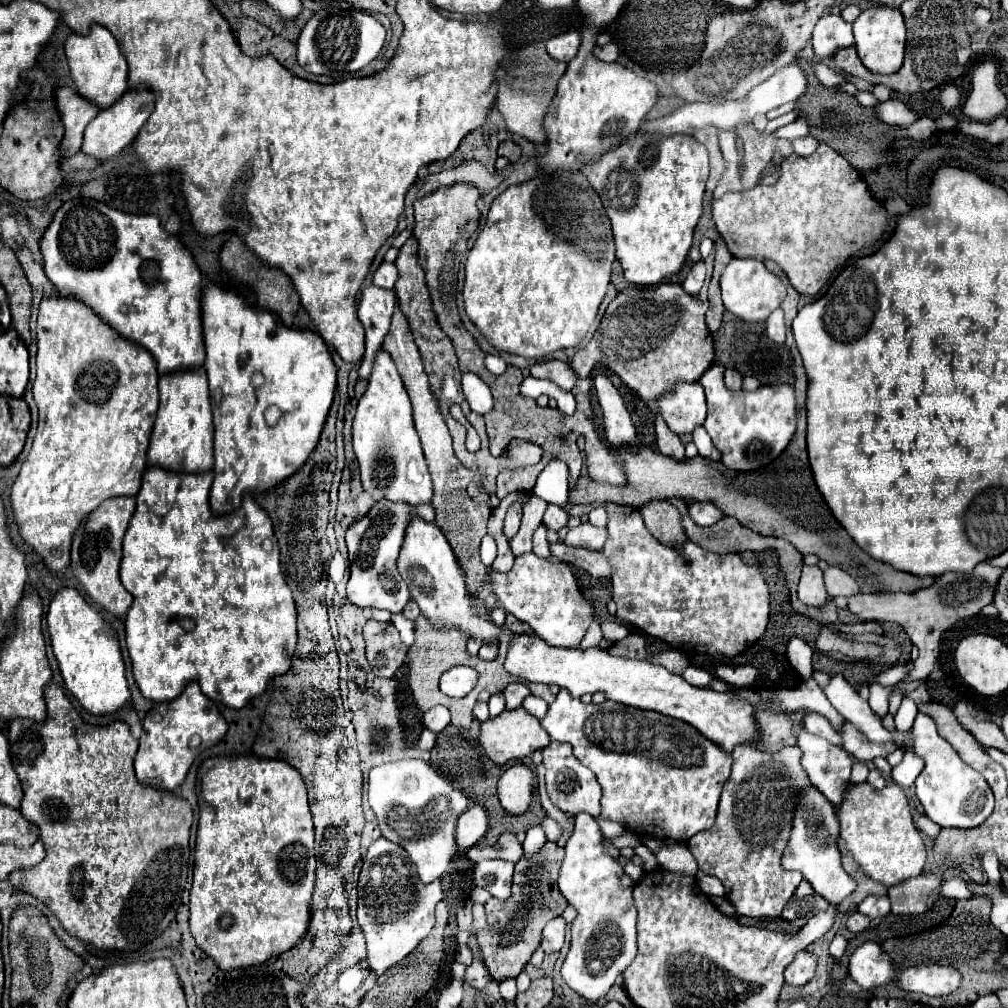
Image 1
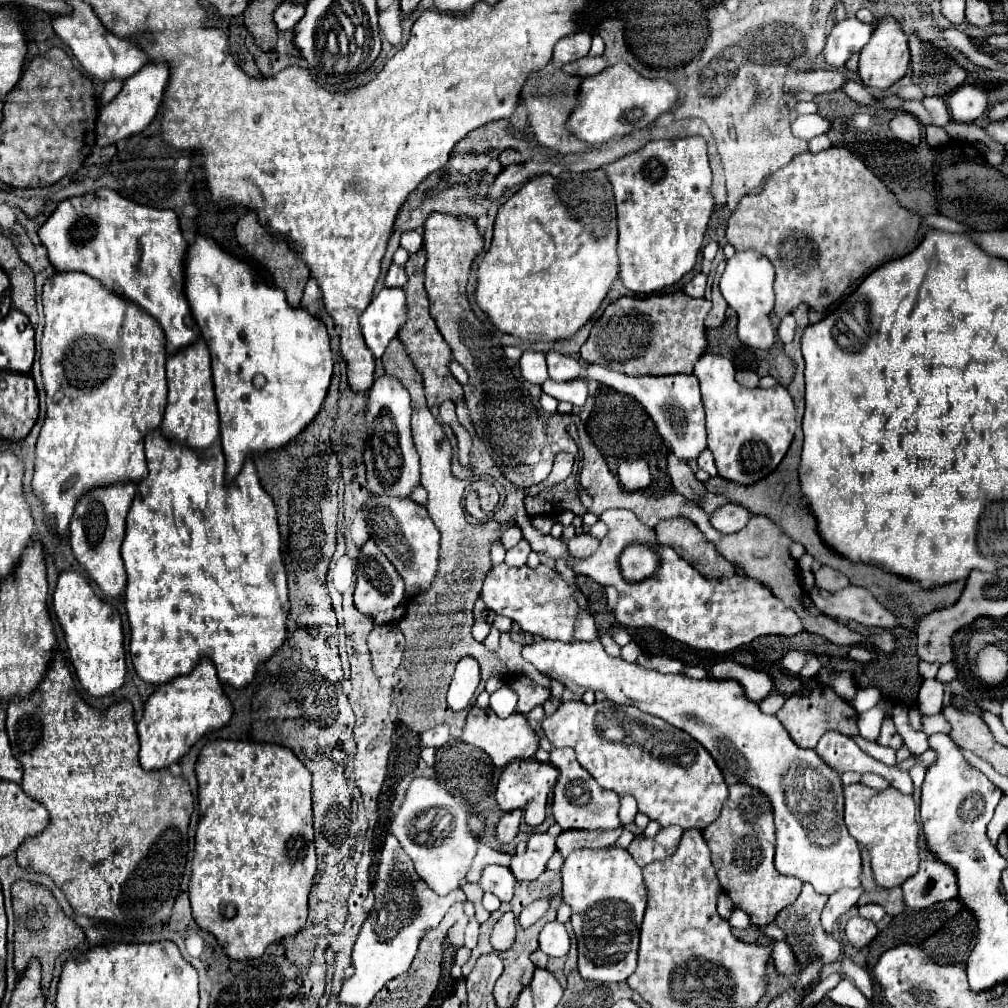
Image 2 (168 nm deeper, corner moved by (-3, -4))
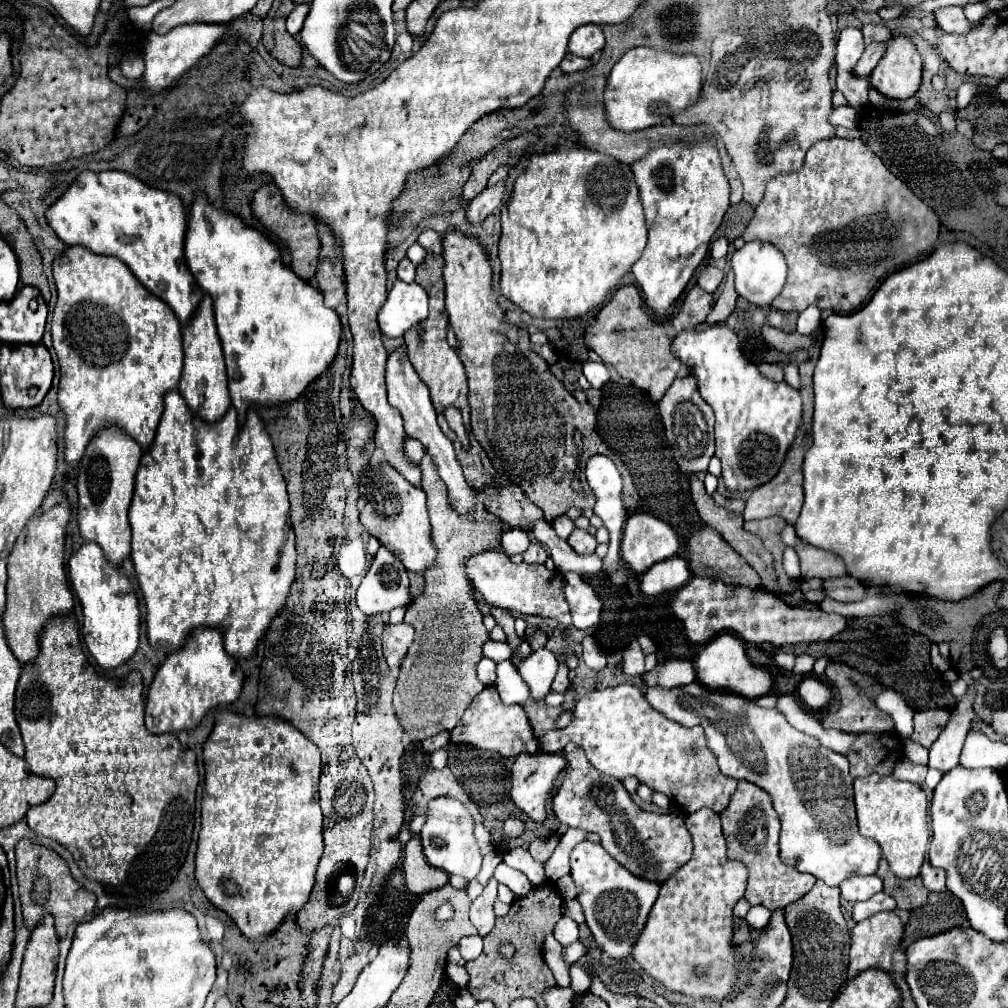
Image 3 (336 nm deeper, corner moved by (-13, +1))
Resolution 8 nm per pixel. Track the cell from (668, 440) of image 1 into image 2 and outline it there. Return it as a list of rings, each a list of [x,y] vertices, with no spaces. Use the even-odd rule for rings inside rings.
[[[672,451],[668,453],[668,473],[672,477],[674,489],[686,499],[698,503],[704,497],[704,485],[694,477],[694,471],[688,467],[688,463],[672,455]]]

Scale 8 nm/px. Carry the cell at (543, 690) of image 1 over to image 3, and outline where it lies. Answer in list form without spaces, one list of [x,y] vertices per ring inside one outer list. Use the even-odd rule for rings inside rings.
[[[424,454],[420,466],[422,466],[422,490],[428,496],[426,504],[428,504],[430,526],[432,526],[432,544],[434,544],[438,556],[436,556],[434,564],[428,566],[428,570],[424,572],[424,578],[426,578],[424,592],[406,608],[404,622],[414,626],[416,636],[414,636],[414,642],[408,648],[408,654],[400,666],[400,676],[398,676],[398,684],[394,690],[396,716],[398,716],[404,732],[414,742],[422,742],[430,736],[436,736],[438,732],[452,730],[452,726],[456,726],[456,722],[460,720],[460,716],[464,714],[464,710],[468,708],[470,702],[485,688],[476,678],[476,664],[482,658],[482,644],[488,640],[488,632],[482,624],[482,614],[476,608],[474,588],[468,582],[466,574],[462,572],[464,570],[462,562],[466,562],[468,556],[472,556],[472,554],[498,548],[500,536],[502,536],[500,528],[488,520],[488,514],[480,514],[480,508],[484,508],[484,497],[491,492],[498,492],[497,488],[486,486],[484,490],[476,492],[474,516],[478,520],[472,520],[470,516],[462,516],[452,510],[452,506],[448,502],[448,494],[446,494],[448,490],[444,490],[444,484],[438,480],[436,468],[432,466],[432,458],[428,458],[428,454]]]

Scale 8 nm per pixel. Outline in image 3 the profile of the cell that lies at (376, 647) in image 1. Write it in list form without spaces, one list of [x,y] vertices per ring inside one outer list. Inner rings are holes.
[[[386,624],[384,634],[382,634],[382,648],[384,648],[384,658],[388,662],[388,666],[400,666],[408,646],[412,644],[414,638],[414,630],[408,624]]]

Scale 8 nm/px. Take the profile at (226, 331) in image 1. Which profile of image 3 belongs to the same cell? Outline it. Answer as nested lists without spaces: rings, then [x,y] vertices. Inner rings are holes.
[[[196,192],[188,214],[184,256],[200,288],[212,296],[218,336],[226,356],[228,388],[240,422],[244,422],[250,404],[290,402],[298,398],[314,378],[328,370],[340,344],[340,318],[324,304],[320,290],[284,266],[280,246],[268,236],[246,226],[236,214],[214,208],[204,192]]]

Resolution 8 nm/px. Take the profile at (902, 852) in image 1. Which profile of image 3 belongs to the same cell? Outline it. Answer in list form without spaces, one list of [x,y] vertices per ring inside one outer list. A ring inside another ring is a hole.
[[[868,776],[854,780],[854,800],[860,834],[880,844],[884,858],[890,862],[890,870],[898,878],[918,876],[930,842],[926,822],[928,800],[924,790],[918,784],[894,780],[890,776]]]

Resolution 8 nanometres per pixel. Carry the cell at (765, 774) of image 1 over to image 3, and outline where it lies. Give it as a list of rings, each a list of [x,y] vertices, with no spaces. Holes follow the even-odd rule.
[[[740,780],[738,788],[734,790],[734,794],[730,798],[730,804],[726,806],[726,810],[720,816],[722,816],[724,838],[728,842],[728,856],[744,862],[750,870],[748,888],[746,888],[746,896],[744,896],[750,902],[750,906],[762,904],[768,910],[784,908],[790,902],[802,898],[806,892],[812,890],[814,876],[802,874],[802,872],[794,870],[792,866],[782,864],[780,856],[778,856],[780,822],[776,818],[772,802],[764,790],[756,788],[748,780]]]

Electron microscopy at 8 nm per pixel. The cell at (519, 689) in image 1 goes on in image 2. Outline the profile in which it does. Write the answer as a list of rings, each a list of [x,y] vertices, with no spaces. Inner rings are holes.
[[[514,677],[510,681],[510,687],[512,691],[518,695],[518,705],[516,705],[516,711],[518,713],[528,713],[532,711],[536,705],[542,705],[548,697],[550,697],[550,691],[546,691],[544,687],[536,685],[534,681],[530,681],[528,677]]]

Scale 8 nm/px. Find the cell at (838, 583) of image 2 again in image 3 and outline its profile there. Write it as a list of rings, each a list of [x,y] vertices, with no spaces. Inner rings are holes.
[[[798,542],[794,546],[798,558],[800,558],[800,572],[804,578],[836,578],[836,576],[846,576],[844,562],[822,548],[816,548],[812,544],[802,544]]]

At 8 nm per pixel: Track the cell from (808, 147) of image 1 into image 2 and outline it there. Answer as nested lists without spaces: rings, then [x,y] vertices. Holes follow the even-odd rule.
[[[818,135],[818,137],[808,141],[808,147],[810,147],[810,153],[820,153],[820,151],[830,147],[830,139],[826,135]]]

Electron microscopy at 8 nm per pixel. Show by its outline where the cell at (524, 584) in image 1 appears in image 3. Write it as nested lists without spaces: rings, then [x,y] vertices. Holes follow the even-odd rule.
[[[490,550],[468,558],[464,564],[464,574],[488,604],[500,606],[512,614],[536,614],[566,626],[572,624],[570,608],[562,594],[562,574],[558,570],[550,572],[542,564],[512,564],[500,550]]]

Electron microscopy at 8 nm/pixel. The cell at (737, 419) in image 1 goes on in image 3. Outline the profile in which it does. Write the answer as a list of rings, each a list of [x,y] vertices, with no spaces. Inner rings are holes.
[[[726,324],[708,326],[704,330],[682,330],[672,342],[672,352],[676,354],[676,358],[680,358],[680,362],[690,368],[690,374],[696,376],[700,396],[706,404],[710,404],[716,414],[716,456],[722,462],[722,480],[726,488],[730,492],[754,490],[770,482],[784,464],[786,452],[802,422],[800,392],[788,386],[786,382],[776,384],[764,378],[758,366],[744,358],[736,332]]]

